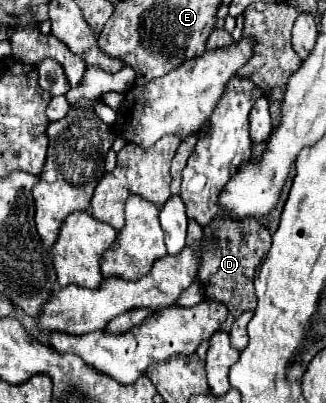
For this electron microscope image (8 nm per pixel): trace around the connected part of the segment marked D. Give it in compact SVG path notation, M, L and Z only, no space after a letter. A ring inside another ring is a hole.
M247 217L245 221L219 221L215 229L213 243L213 221L203 227L203 265L199 269L199 281L205 289L205 299L223 303L233 317L243 311L255 309L255 291L253 291L253 275L263 255L269 251L271 233L263 227L255 217Z

